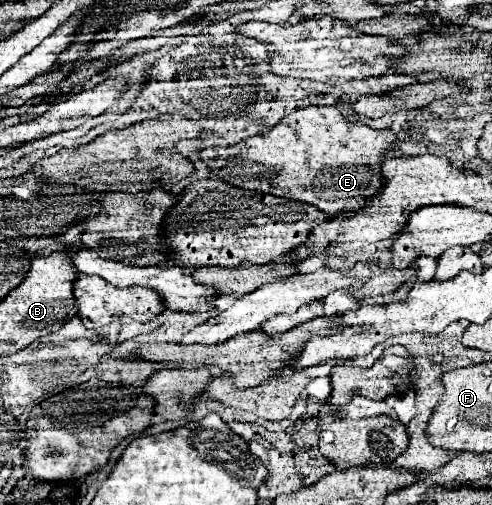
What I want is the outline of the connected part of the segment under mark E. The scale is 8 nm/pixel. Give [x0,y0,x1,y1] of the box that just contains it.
[198,105,396,215]

